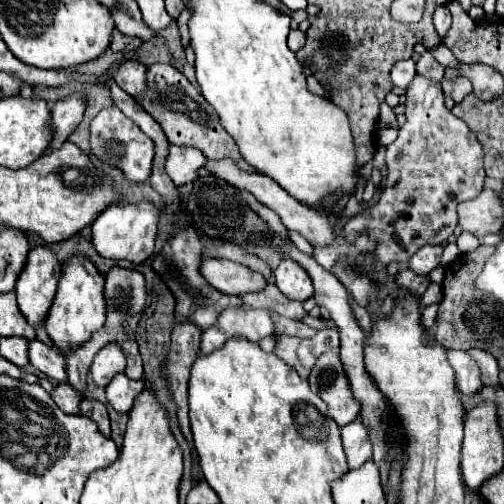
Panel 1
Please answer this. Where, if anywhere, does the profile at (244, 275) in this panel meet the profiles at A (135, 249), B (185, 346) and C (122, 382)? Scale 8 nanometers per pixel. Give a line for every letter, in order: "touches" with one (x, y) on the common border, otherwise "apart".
A: apart
B: apart
C: apart

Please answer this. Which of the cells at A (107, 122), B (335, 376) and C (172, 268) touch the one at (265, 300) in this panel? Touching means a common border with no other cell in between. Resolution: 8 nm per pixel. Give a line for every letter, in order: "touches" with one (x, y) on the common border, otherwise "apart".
A: apart
B: apart
C: touches (244, 302)

